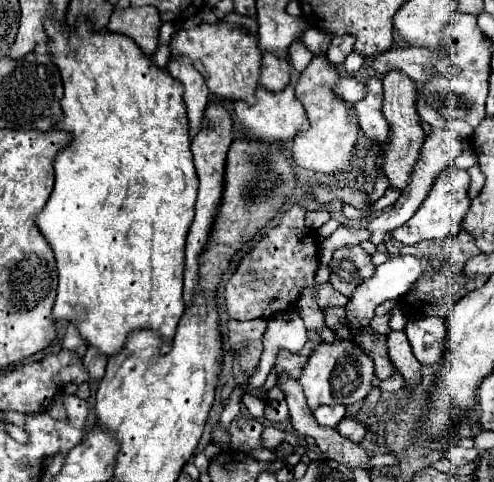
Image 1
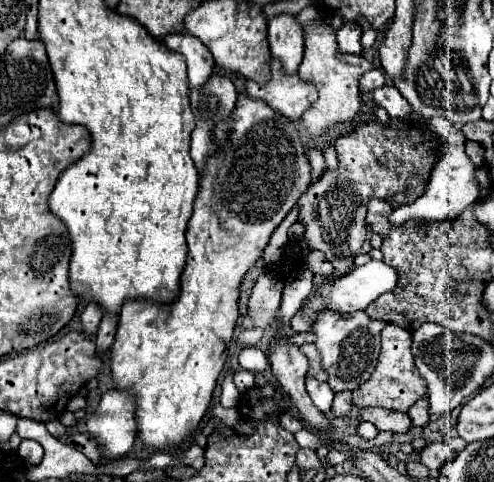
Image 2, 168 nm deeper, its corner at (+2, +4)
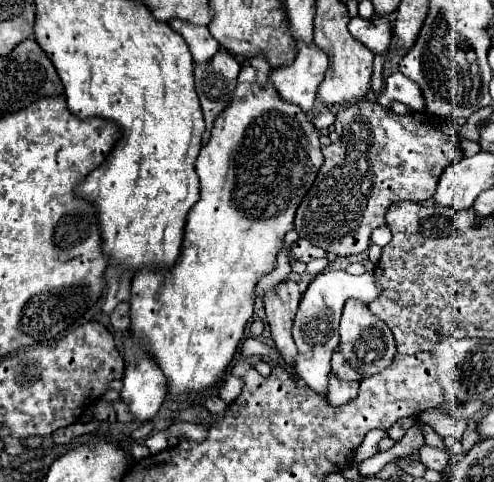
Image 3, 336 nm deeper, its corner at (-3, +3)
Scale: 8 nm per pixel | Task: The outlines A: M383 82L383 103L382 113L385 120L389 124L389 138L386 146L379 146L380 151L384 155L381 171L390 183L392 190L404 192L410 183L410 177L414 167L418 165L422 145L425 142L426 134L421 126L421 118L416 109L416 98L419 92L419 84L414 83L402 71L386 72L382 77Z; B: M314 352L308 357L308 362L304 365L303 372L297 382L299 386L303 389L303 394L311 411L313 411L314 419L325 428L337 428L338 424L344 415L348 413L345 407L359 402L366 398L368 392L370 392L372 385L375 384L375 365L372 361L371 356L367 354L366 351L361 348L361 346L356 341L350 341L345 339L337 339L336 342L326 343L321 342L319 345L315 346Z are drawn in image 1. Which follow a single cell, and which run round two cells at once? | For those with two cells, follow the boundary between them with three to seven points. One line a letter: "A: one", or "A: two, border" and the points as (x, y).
A: one
B: two, border (345, 406), (341, 404), (320, 405), (313, 411)

